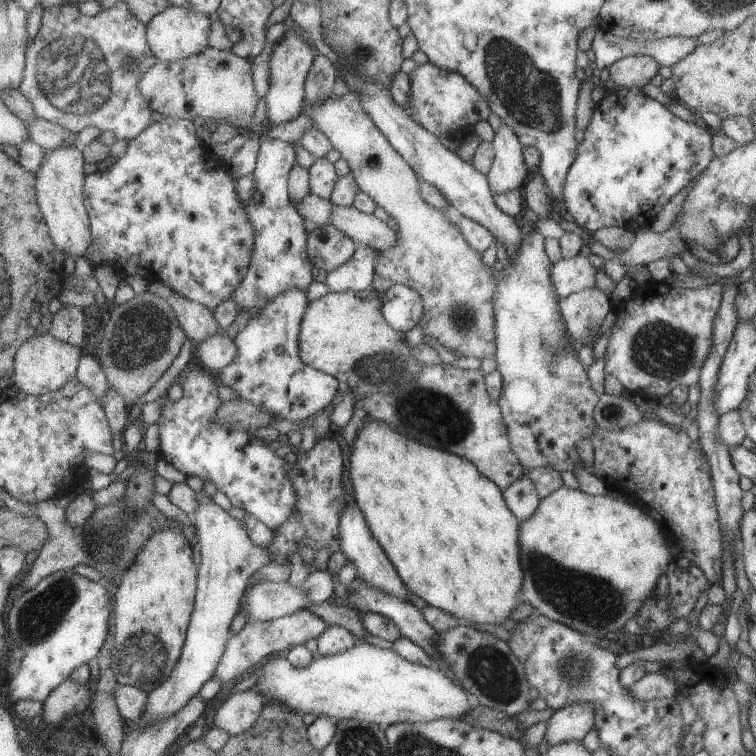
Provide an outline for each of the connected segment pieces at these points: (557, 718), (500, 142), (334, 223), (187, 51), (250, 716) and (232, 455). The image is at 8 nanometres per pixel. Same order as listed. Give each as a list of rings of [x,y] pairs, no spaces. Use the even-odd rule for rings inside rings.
[[[578,702],[554,711],[547,720],[545,738],[549,748],[570,742],[582,741],[594,727],[594,706],[590,702]]]
[[[502,126],[495,132],[493,144],[494,160],[487,174],[493,194],[506,194],[512,190],[522,190],[523,182],[530,170],[526,166],[523,146],[512,128]]]
[[[332,206],[330,226],[338,228],[343,235],[360,246],[368,246],[376,252],[384,252],[398,242],[398,232],[374,213],[360,212],[356,207]]]
[[[170,5],[164,12],[159,12],[147,24],[146,38],[152,54],[157,59],[166,62],[184,60],[188,56],[201,53],[208,44],[211,25],[211,18],[204,13],[197,13],[190,9]]]
[[[254,687],[236,692],[218,708],[214,716],[214,725],[226,730],[231,736],[242,734],[252,728],[265,704],[266,698],[260,692],[256,692]]]
[[[191,360],[178,374],[176,382],[183,390],[180,400],[172,400],[166,394],[166,404],[160,408],[157,421],[160,445],[158,454],[186,477],[198,476],[210,480],[217,490],[230,499],[232,506],[243,508],[249,519],[256,516],[272,532],[278,530],[296,510],[296,490],[288,480],[289,463],[276,454],[277,444],[255,438],[244,430],[226,430],[214,422],[214,416],[222,404],[218,398],[215,374],[206,372]]]

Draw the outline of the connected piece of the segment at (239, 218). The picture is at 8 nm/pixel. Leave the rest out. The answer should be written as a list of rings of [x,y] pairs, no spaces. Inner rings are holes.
[[[167,117],[161,122],[156,121],[128,142],[128,148],[126,148],[124,156],[118,157],[114,165],[103,172],[91,173],[85,176],[84,204],[90,218],[90,232],[92,234],[90,248],[86,250],[85,260],[91,264],[93,269],[104,264],[112,266],[113,270],[123,277],[140,274],[149,282],[162,281],[167,287],[170,287],[179,295],[181,294],[184,298],[203,304],[206,308],[212,310],[221,302],[230,299],[232,292],[244,280],[250,266],[250,260],[252,260],[252,250],[254,250],[254,226],[250,224],[250,220],[246,216],[244,203],[238,198],[238,192],[236,192],[237,180],[234,180],[228,174],[226,162],[216,157],[212,153],[210,145],[206,145],[198,138],[196,128],[197,126],[190,119]]]

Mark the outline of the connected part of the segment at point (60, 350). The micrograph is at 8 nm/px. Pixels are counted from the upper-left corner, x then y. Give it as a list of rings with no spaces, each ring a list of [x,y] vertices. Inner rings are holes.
[[[50,332],[30,336],[18,349],[14,359],[12,389],[29,395],[40,395],[62,388],[66,382],[77,376],[81,347],[66,344],[54,338]]]

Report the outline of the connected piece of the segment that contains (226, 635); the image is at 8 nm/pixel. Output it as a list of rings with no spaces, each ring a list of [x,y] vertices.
[[[201,490],[196,493],[196,500],[198,507],[191,514],[191,519],[200,542],[202,560],[197,576],[194,610],[182,654],[170,672],[169,679],[148,693],[146,710],[139,724],[166,720],[174,716],[174,712],[184,708],[190,702],[190,698],[199,694],[200,688],[213,676],[224,654],[226,643],[232,635],[230,624],[240,611],[250,576],[262,566],[272,563],[270,552],[253,544],[246,530],[242,528],[242,522],[216,504],[212,496],[206,496],[204,490]]]

